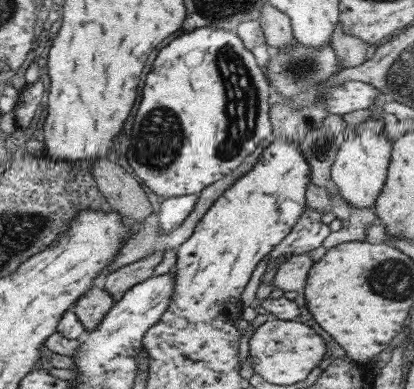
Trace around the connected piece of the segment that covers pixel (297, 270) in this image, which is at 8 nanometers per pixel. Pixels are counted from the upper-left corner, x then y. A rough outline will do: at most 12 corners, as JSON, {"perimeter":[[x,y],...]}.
{"perimeter":[[291,255],[269,284],[259,283],[255,298],[265,299],[273,288],[284,292],[305,286],[313,260]]}

